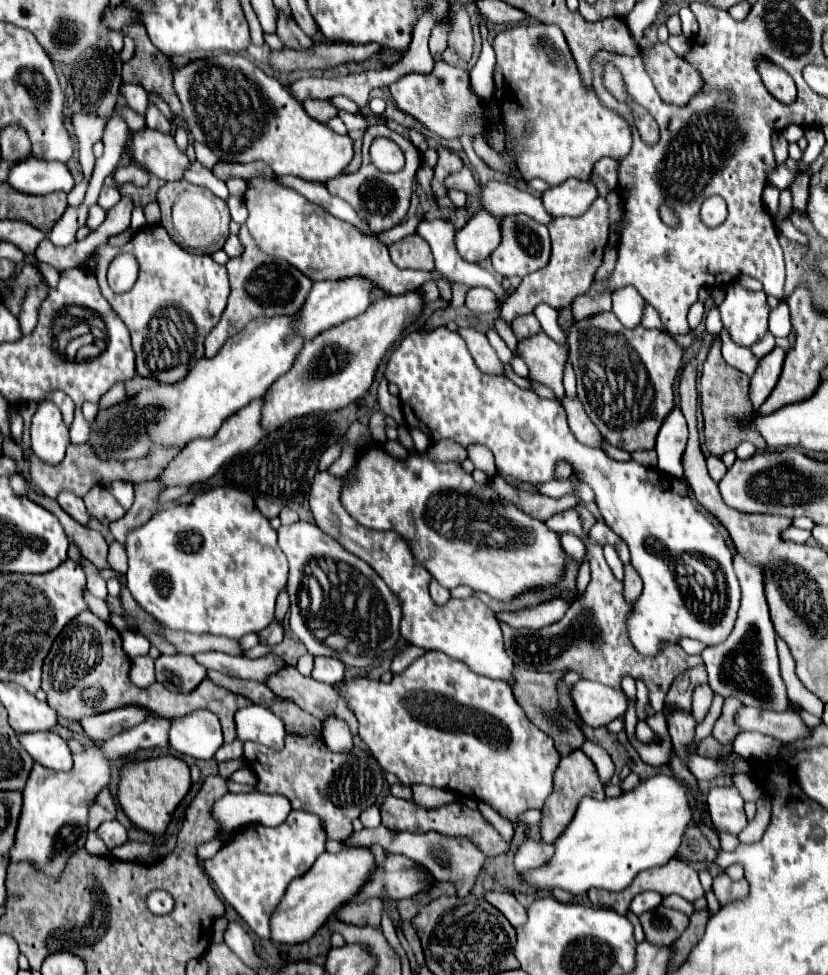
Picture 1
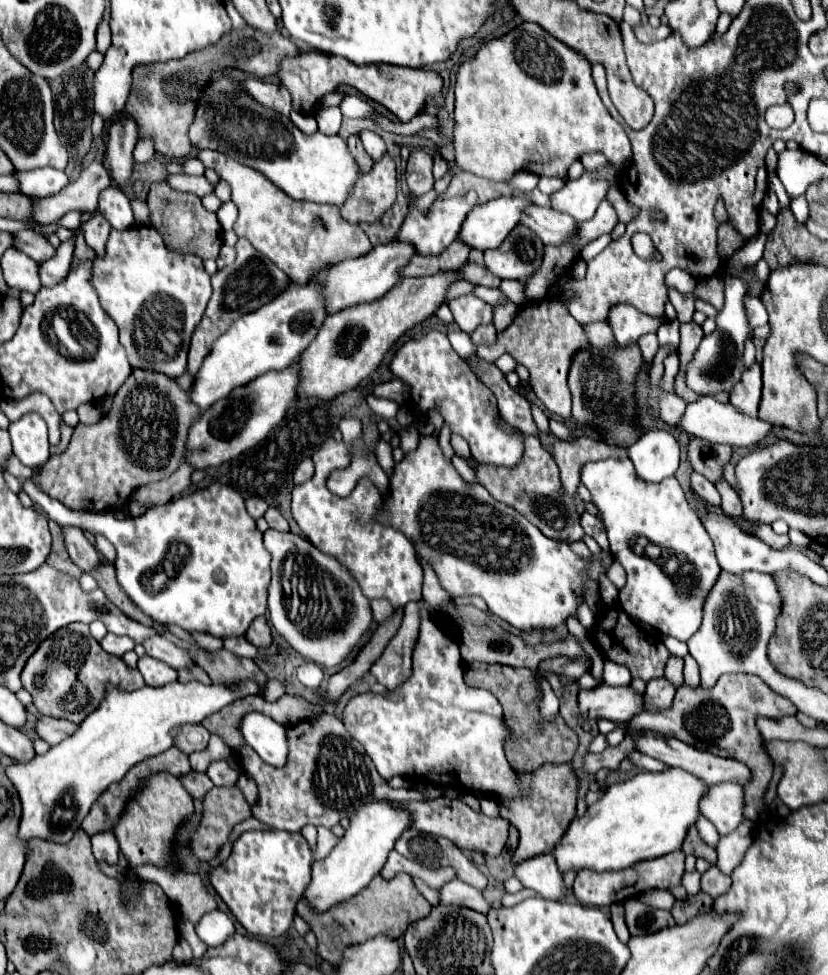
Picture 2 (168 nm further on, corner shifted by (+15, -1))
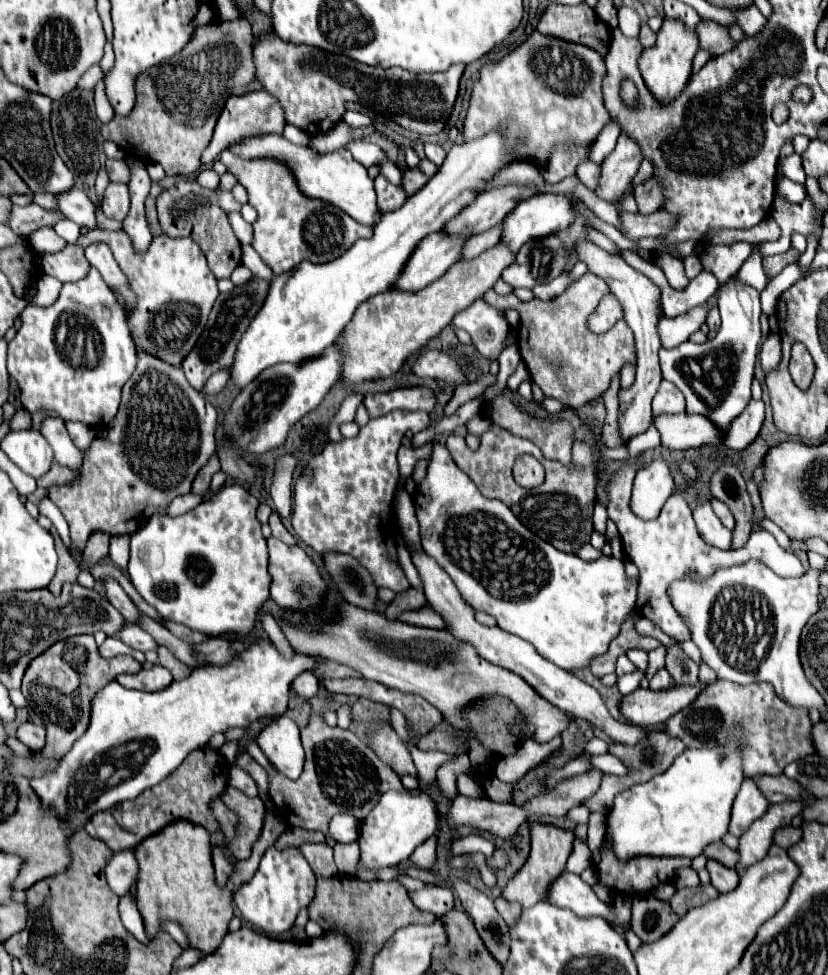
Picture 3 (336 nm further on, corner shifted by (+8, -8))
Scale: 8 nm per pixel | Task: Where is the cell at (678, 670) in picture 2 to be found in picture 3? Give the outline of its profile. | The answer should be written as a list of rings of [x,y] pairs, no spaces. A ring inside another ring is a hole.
[[[670,647],[666,655],[666,671],[678,685],[698,685],[698,665],[690,661],[678,647]]]

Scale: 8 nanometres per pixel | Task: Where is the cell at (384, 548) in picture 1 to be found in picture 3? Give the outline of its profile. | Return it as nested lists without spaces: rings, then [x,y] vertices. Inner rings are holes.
[[[392,411],[388,415],[370,419],[368,425],[364,425],[354,439],[342,439],[338,443],[330,441],[326,449],[316,455],[308,467],[302,471],[298,481],[294,483],[294,511],[292,511],[292,527],[296,535],[310,545],[314,551],[326,555],[326,553],[348,553],[354,557],[368,573],[372,575],[372,581],[376,587],[388,587],[396,595],[410,589],[410,583],[404,575],[404,569],[398,561],[396,551],[396,539],[398,527],[396,527],[396,515],[394,515],[394,491],[400,479],[398,463],[396,463],[396,451],[400,447],[402,435],[420,425],[420,431],[430,427],[430,417],[426,411]]]

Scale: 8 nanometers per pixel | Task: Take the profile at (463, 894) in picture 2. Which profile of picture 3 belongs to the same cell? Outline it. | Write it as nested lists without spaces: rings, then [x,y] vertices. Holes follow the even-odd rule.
[[[426,885],[420,891],[410,891],[412,901],[416,901],[416,907],[422,911],[430,911],[436,917],[446,915],[454,909],[454,895],[450,887],[430,887]]]

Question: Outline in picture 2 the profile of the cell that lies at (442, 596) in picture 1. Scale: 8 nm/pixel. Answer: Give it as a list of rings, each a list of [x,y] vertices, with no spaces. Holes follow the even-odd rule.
[[[417,602],[405,606],[403,622],[399,632],[391,638],[381,658],[369,668],[369,674],[377,678],[387,690],[395,690],[411,676],[411,652],[419,636],[419,610]]]

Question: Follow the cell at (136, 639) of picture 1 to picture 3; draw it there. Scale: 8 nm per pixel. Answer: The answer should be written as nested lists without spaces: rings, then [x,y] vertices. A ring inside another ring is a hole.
[[[108,637],[102,645],[100,645],[100,655],[104,657],[116,657],[116,655],[132,655],[136,661],[144,663],[144,653],[136,651],[132,647],[128,647],[126,643],[122,643],[118,637]]]

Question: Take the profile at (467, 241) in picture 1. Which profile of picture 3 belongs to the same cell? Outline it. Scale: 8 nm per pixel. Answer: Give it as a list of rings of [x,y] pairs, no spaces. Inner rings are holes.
[[[542,193],[542,195],[532,195],[524,201],[520,201],[502,221],[502,235],[500,235],[500,243],[504,243],[510,251],[518,251],[528,239],[536,239],[536,237],[544,237],[550,233],[556,233],[560,229],[566,229],[574,217],[576,211],[572,207],[574,199],[568,195],[554,195],[554,193]]]

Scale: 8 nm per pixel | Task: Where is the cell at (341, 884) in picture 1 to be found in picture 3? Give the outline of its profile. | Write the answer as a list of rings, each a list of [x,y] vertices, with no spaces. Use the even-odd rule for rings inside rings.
[[[388,791],[382,795],[380,803],[370,811],[360,827],[360,863],[368,869],[396,867],[408,861],[410,853],[424,843],[436,831],[436,803],[428,793],[408,795],[398,791]]]

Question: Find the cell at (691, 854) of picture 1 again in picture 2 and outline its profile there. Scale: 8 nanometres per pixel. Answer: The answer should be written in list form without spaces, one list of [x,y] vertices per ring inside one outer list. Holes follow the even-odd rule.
[[[691,828],[691,830],[689,830],[689,834],[687,834],[685,842],[683,842],[683,852],[685,852],[685,854],[693,854],[693,856],[697,856],[697,858],[705,858],[705,860],[711,862],[711,864],[717,862],[717,852],[715,852],[715,848],[707,846],[707,844],[701,840],[697,828]]]

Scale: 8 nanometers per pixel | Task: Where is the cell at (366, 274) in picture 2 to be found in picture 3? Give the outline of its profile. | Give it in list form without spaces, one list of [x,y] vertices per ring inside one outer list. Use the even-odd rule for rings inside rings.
[[[444,233],[426,235],[408,257],[400,277],[392,287],[406,293],[420,291],[428,283],[442,277],[460,259],[462,245],[462,239]]]

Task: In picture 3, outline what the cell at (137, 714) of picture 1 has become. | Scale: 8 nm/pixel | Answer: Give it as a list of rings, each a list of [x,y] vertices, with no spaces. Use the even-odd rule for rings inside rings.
[[[28,721],[28,723],[24,723],[24,725],[18,727],[18,739],[24,745],[28,745],[30,749],[40,751],[46,745],[46,729],[42,725],[36,725],[36,723]]]

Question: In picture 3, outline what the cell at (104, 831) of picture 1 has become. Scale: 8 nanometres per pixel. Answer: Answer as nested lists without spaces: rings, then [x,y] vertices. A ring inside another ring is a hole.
[[[124,849],[112,853],[112,857],[106,863],[106,879],[116,895],[128,893],[136,883],[136,875],[138,875],[138,867],[132,851]]]

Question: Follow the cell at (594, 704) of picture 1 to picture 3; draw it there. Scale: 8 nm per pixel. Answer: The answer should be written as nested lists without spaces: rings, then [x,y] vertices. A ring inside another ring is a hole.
[[[676,685],[672,691],[652,691],[638,687],[636,691],[622,697],[618,709],[620,713],[632,721],[658,721],[664,723],[676,711],[684,709],[686,703],[692,703],[700,693],[700,685],[684,687]]]

